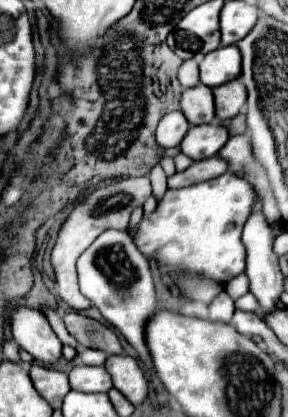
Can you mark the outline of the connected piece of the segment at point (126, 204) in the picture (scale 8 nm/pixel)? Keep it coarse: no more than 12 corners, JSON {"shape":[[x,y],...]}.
{"shape":[[149,177],[95,189],[63,223],[51,253],[57,293],[91,303],[75,261],[107,229],[127,231],[151,195]]}

